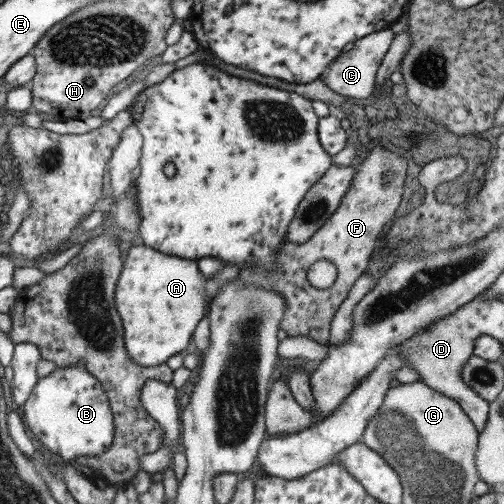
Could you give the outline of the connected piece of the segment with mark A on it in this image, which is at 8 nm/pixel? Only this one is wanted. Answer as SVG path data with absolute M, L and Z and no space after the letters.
M144 245L127 249L123 259L123 270L115 286L115 308L123 322L123 344L125 344L127 356L139 366L153 367L167 362L167 358L182 353L182 350L185 352L187 342L191 340L197 323L203 319L203 315L208 313L210 300L238 272L238 267L225 266L219 272L215 272L213 278L205 280L203 274L199 272L195 259L166 255Z

